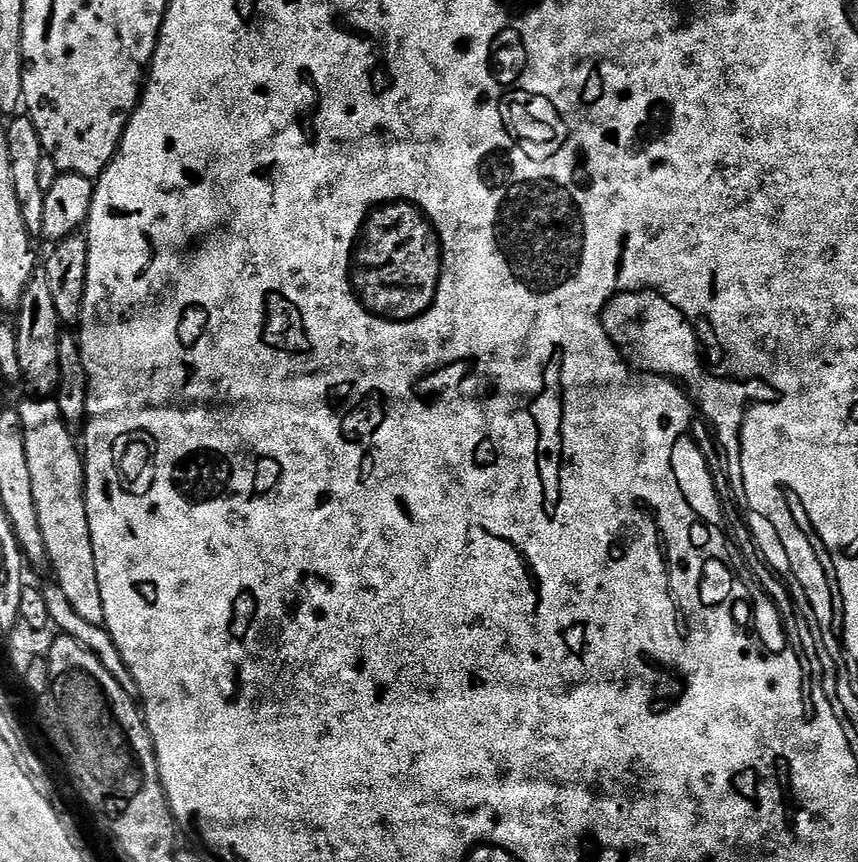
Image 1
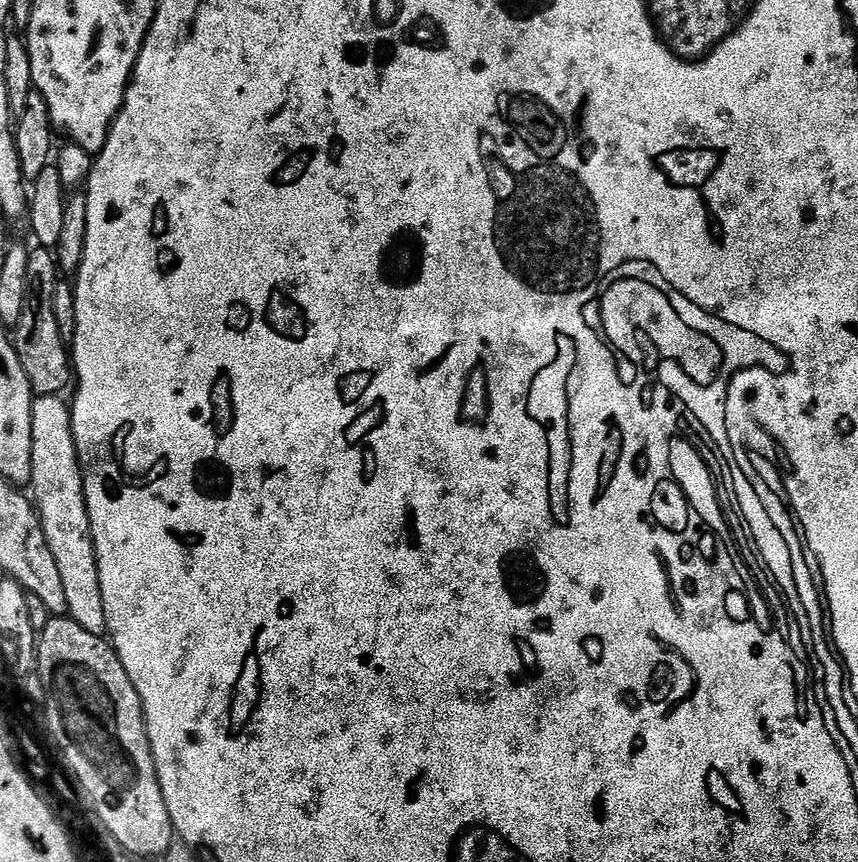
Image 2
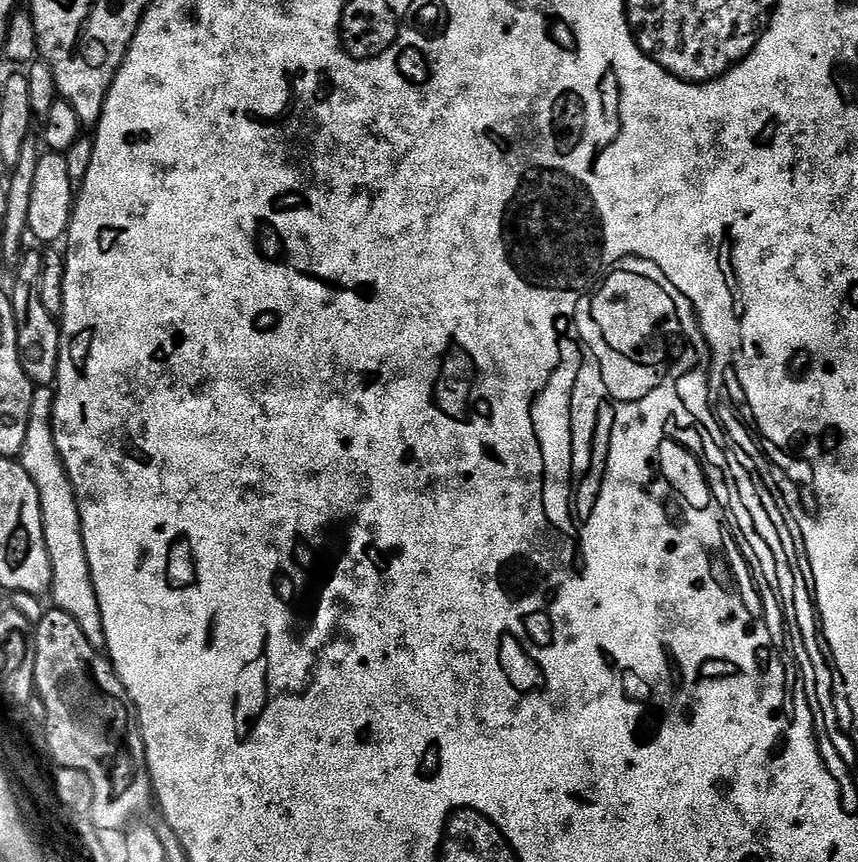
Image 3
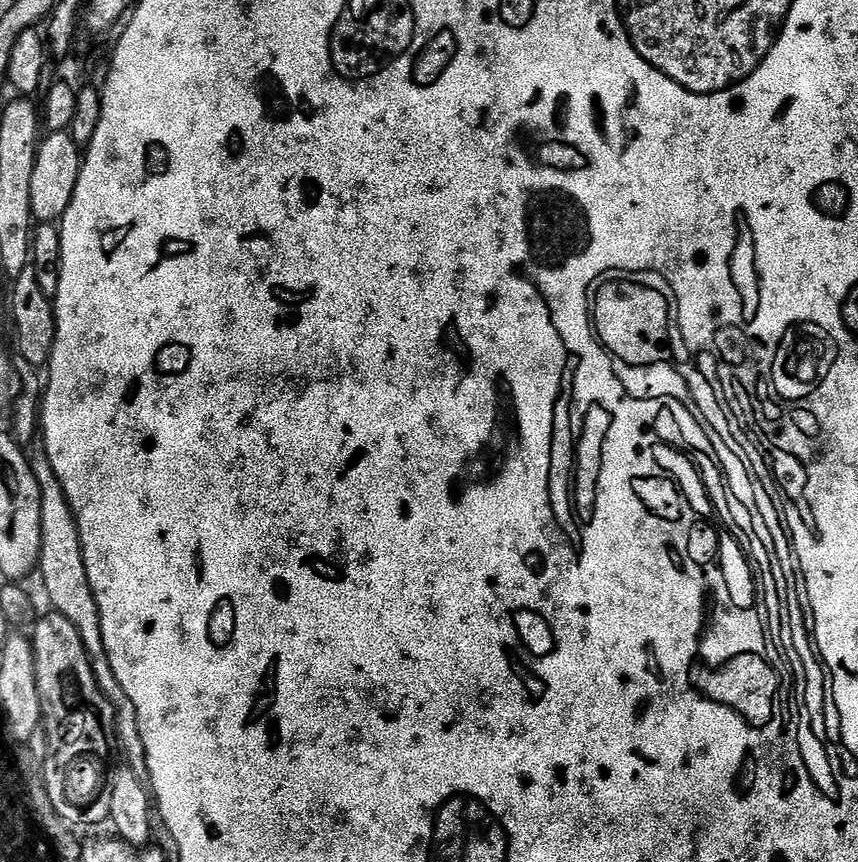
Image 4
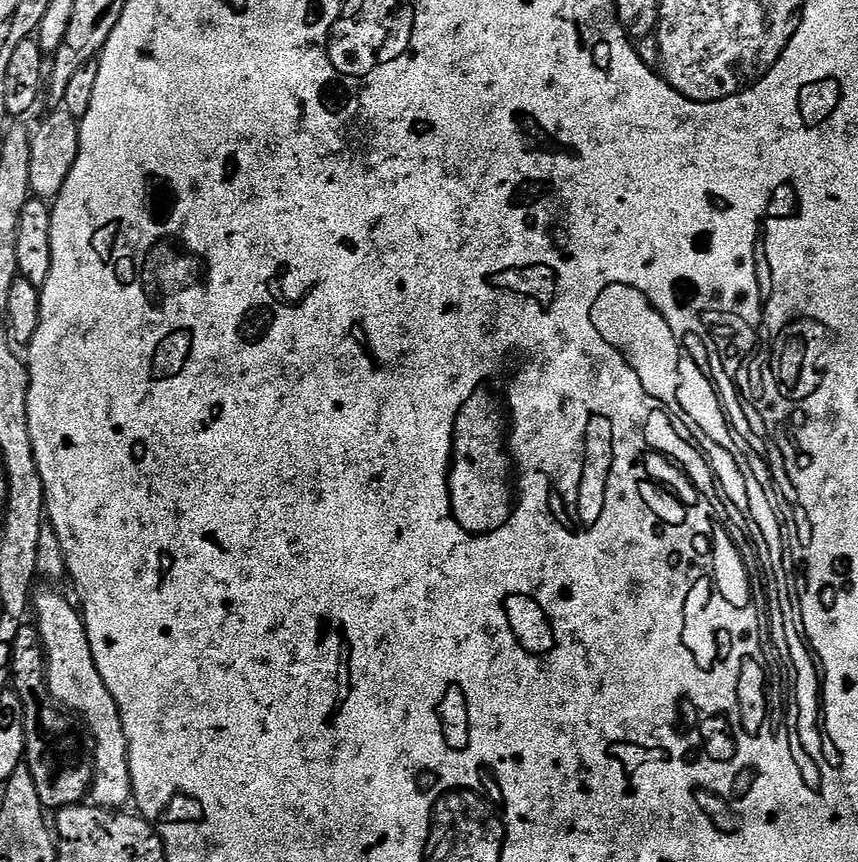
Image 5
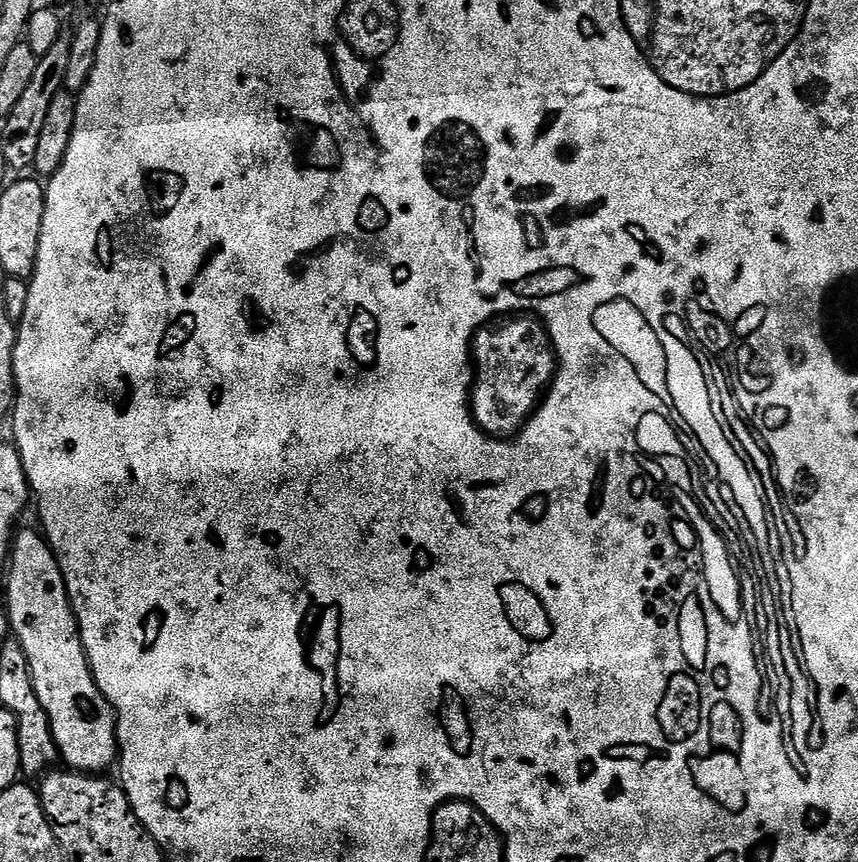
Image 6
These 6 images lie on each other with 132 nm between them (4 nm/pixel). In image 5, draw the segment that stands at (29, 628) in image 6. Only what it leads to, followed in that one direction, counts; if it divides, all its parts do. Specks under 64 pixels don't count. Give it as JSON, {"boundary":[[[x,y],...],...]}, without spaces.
{"boundary":[[[37,591],[31,597],[31,611],[36,611],[34,627],[36,635],[40,637],[40,645],[44,647],[44,654],[48,661],[48,695],[61,709],[73,712],[84,719],[92,740],[96,743],[96,757],[90,760],[92,766],[92,786],[90,789],[91,803],[97,808],[111,808],[120,810],[124,803],[132,800],[132,779],[130,778],[130,766],[128,765],[128,743],[124,727],[120,721],[120,711],[110,694],[106,690],[106,682],[102,682],[102,674],[98,674],[98,666],[94,662],[94,654],[90,650],[90,642],[86,634],[83,615],[75,603],[72,604],[60,592]]]}

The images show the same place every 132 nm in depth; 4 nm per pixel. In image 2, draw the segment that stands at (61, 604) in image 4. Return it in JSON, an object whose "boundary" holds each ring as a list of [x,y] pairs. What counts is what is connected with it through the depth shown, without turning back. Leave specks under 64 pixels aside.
{"boundary":[[[63,395],[37,396],[34,402],[34,470],[30,492],[33,492],[34,507],[40,513],[40,525],[46,534],[50,554],[54,554],[54,562],[58,562],[58,574],[62,574],[67,615],[78,622],[82,630],[104,636],[108,623],[98,578],[96,547],[92,541],[84,479],[80,473],[80,459],[72,433],[72,409],[69,401],[64,399]]]}

